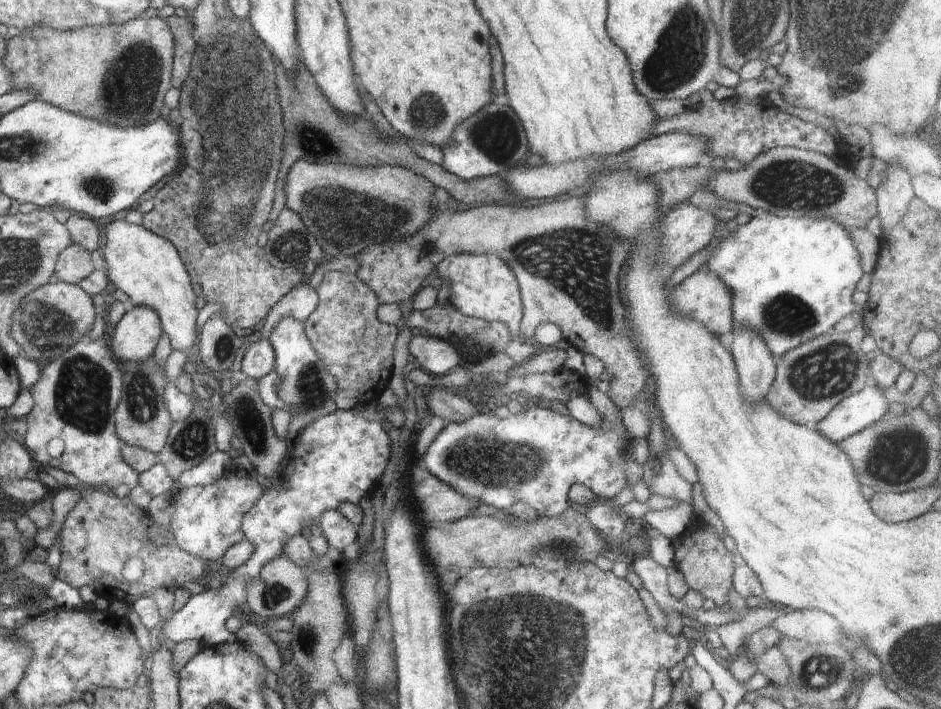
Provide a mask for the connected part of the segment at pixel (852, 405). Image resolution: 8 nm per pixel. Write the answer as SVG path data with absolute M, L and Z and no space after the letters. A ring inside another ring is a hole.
M869 375L864 388L838 402L830 414L816 425L816 430L828 440L840 442L881 421L888 407L884 391Z

